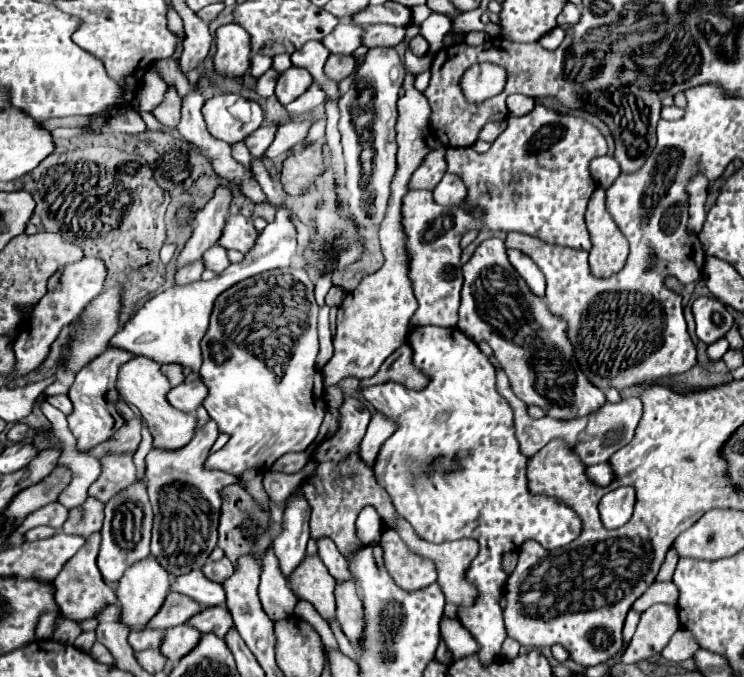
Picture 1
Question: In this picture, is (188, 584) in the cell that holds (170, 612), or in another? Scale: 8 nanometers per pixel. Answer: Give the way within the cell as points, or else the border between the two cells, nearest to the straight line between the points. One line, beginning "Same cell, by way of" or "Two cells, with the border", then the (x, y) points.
Two cells, with the border (171, 591), (189, 596), (190, 598), (192, 598), (192, 600), (199, 602), (205, 609)

